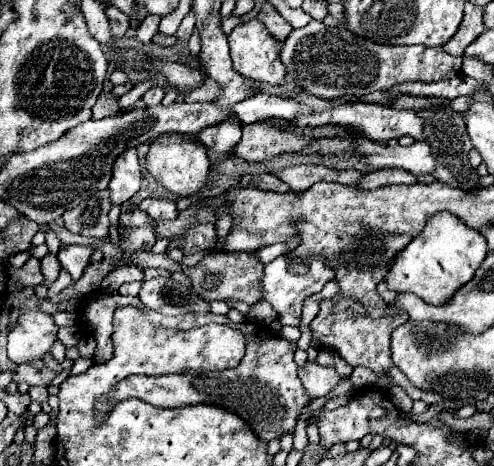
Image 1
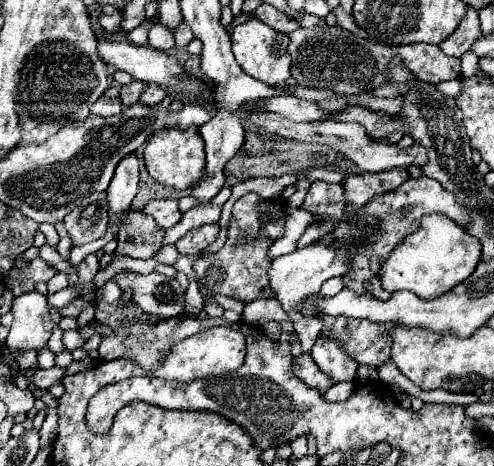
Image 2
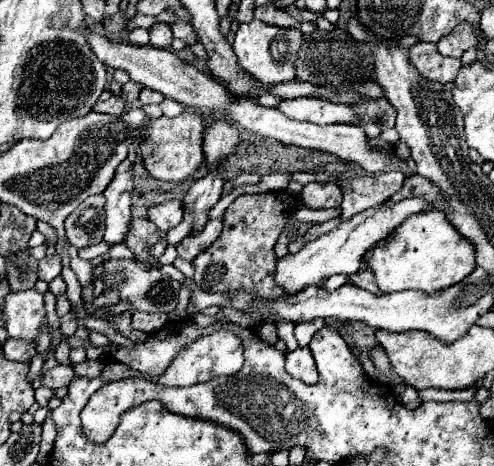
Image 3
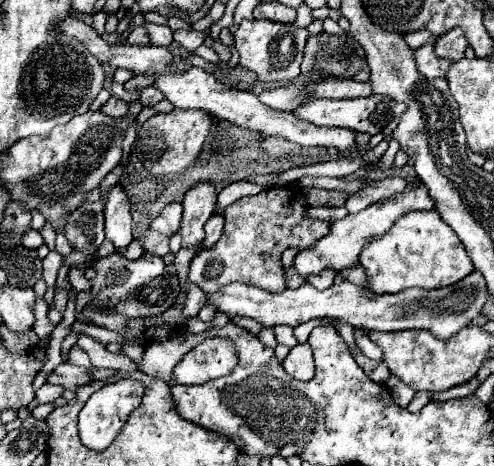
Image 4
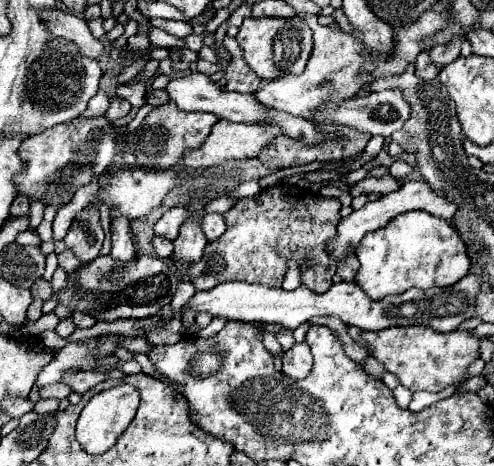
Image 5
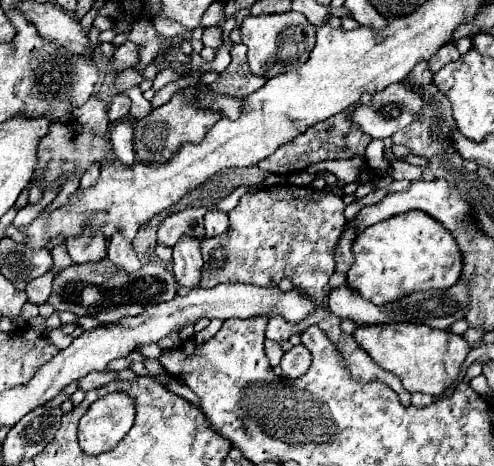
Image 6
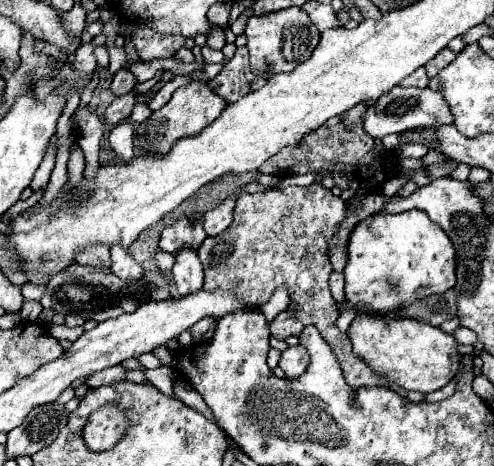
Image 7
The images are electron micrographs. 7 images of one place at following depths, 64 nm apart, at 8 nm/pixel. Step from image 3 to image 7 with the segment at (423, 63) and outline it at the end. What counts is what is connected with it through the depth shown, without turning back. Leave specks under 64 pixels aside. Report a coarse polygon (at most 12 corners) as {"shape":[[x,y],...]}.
{"shape":[[418,68],[402,80],[402,86],[426,88],[430,78],[424,68]]}

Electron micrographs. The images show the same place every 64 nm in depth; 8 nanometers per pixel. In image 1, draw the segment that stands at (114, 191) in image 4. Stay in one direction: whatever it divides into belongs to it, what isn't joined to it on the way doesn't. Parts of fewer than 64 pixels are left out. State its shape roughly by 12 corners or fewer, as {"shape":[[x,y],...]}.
{"shape":[[136,148],[118,154],[108,190],[122,204],[140,190]]}

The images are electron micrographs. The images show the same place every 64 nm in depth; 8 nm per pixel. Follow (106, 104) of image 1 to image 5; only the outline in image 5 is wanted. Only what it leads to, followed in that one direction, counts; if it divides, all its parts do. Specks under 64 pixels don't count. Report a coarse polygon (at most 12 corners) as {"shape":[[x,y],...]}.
{"shape":[[110,98],[110,108],[104,116],[108,120],[124,118],[132,106],[126,100]]}

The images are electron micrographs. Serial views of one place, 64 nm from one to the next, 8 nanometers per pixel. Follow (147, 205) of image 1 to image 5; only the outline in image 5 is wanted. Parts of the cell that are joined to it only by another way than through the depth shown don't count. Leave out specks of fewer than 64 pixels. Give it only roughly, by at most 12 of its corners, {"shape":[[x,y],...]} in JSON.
{"shape":[[174,206],[154,224],[154,234],[176,240],[180,224],[188,218]]}

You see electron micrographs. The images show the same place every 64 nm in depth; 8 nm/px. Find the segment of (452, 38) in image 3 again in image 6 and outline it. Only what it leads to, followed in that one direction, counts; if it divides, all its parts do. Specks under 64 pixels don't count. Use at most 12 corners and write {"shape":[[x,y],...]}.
{"shape":[[454,42],[444,44],[428,62],[438,72],[460,54]]}

